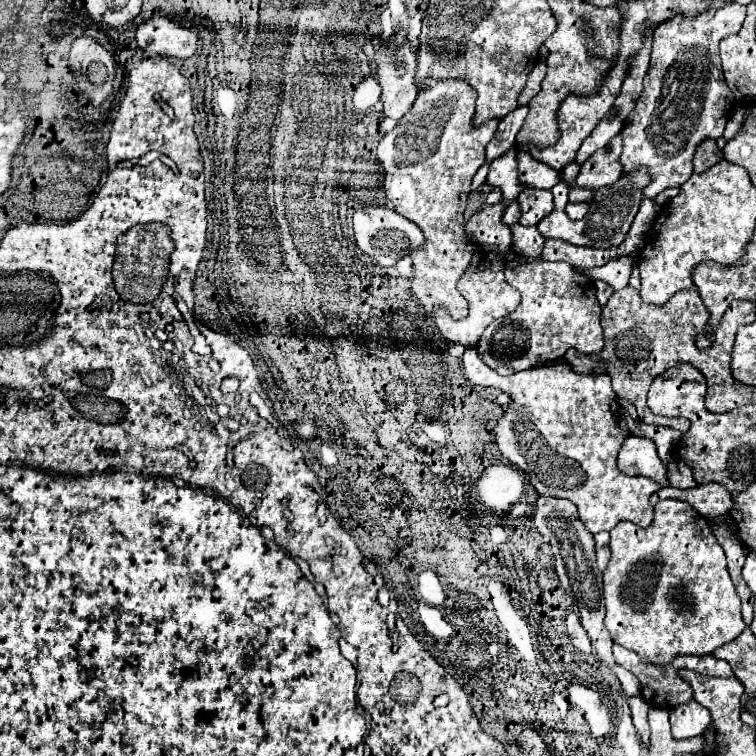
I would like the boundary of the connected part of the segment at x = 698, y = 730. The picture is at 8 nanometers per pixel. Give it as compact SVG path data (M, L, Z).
M697 702L681 704L669 710L671 732L675 738L693 738L701 736L705 728L711 726L711 712Z

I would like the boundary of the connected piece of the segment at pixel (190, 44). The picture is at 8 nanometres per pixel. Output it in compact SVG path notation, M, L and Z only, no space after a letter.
M151 18L137 28L137 44L149 56L187 60L197 52L199 38L169 18Z

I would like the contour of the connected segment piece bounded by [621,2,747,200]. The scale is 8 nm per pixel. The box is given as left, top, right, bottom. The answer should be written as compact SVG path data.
M727 4L727 8L717 8L717 10L707 10L701 12L699 16L675 16L663 24L657 26L653 34L653 54L651 54L651 64L643 80L643 92L631 110L631 114L625 120L625 126L621 130L623 136L623 152L621 152L621 164L623 172L631 172L637 168L647 168L651 182L649 186L643 188L643 194L651 200L667 188L681 186L683 182L689 180L693 174L693 152L699 142L705 138L719 138L723 134L725 122L733 110L735 96L727 88L723 80L723 70L721 70L721 60L719 60L719 42L729 36L737 34L739 28L743 26L747 8L743 4Z

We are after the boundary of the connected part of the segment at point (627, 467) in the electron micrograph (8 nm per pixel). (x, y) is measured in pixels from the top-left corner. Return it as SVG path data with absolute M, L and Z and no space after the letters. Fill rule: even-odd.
M629 436L619 450L617 468L627 476L647 476L659 486L667 486L667 466L657 456L651 438Z

